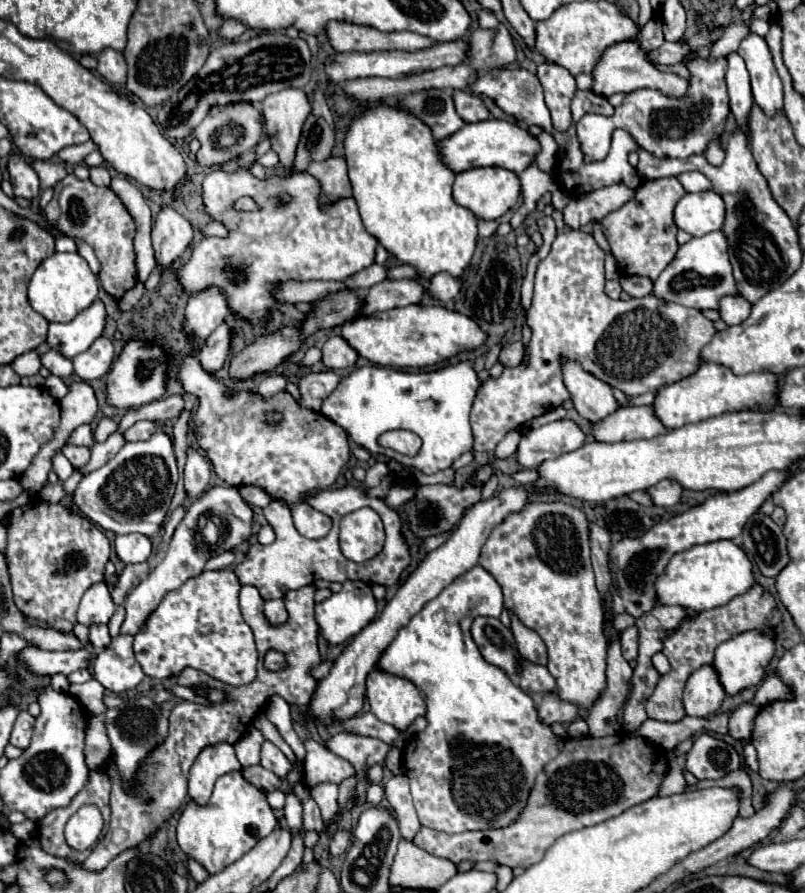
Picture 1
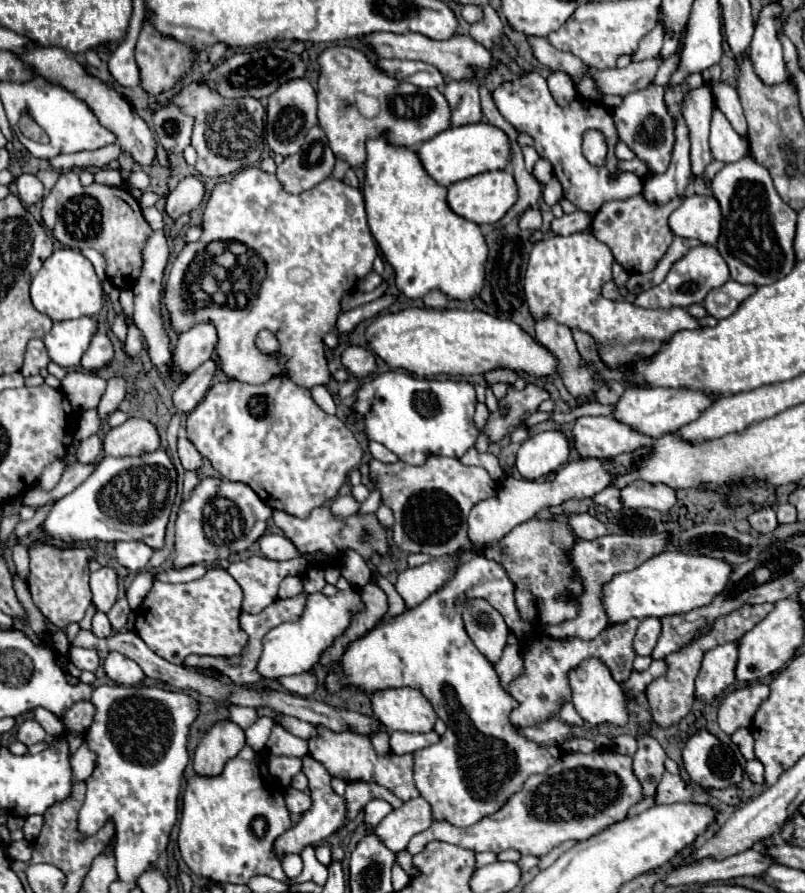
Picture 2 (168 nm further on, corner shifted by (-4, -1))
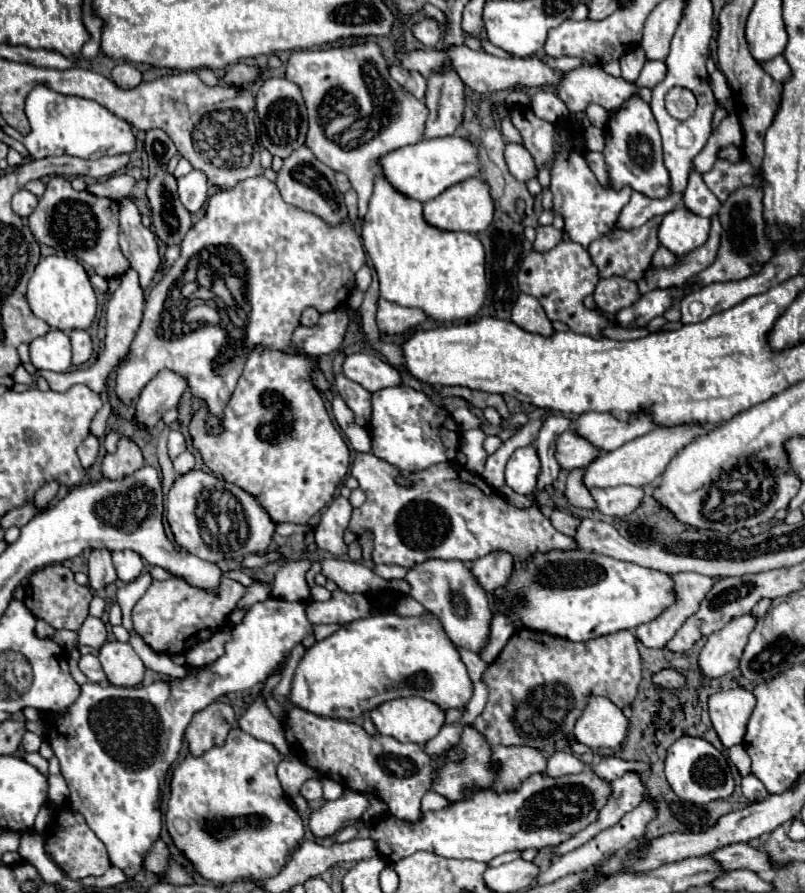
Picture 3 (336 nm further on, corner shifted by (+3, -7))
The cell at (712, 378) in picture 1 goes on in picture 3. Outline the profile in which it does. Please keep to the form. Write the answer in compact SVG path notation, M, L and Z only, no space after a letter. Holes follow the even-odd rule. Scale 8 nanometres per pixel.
M591 412L581 414L573 426L573 432L579 438L591 442L603 454L617 450L625 442L631 442L651 430L655 430L655 426L651 426L651 418L647 418L647 414L639 414L635 422L619 422L617 418L611 418L611 414Z

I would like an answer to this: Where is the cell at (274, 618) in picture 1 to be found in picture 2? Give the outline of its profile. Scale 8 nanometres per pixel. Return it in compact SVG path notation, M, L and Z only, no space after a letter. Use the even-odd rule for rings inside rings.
M288 576L286 580L282 580L280 584L280 592L278 592L278 598L284 600L284 598L292 598L296 594L302 592L302 578L300 576Z

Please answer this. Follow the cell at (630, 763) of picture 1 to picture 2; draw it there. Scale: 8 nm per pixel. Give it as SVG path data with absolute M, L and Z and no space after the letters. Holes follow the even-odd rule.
M596 748L590 754L564 752L544 774L530 776L530 780L522 786L522 792L510 796L506 808L500 808L494 816L486 816L486 820L480 820L470 828L454 828L446 822L432 822L428 830L410 840L408 852L418 854L428 842L440 840L466 848L474 854L498 854L514 848L522 856L540 858L558 848L562 842L590 838L612 826L612 822L620 822L626 818L628 808L640 800L644 800L644 792L642 784L634 776L632 756L620 754L612 748Z

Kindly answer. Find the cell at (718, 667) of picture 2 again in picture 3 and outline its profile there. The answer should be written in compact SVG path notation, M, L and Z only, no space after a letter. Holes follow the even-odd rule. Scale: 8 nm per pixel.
M743 614L739 618L733 618L721 630L713 632L699 654L699 666L703 676L719 678L735 670L747 644L747 636L755 628L755 624L757 618L753 614Z

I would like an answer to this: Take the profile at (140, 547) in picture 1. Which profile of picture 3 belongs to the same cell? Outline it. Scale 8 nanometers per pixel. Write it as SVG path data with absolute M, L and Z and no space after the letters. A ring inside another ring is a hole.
M121 550L113 552L113 566L117 570L117 576L121 582L133 582L143 572L143 560L133 550Z

